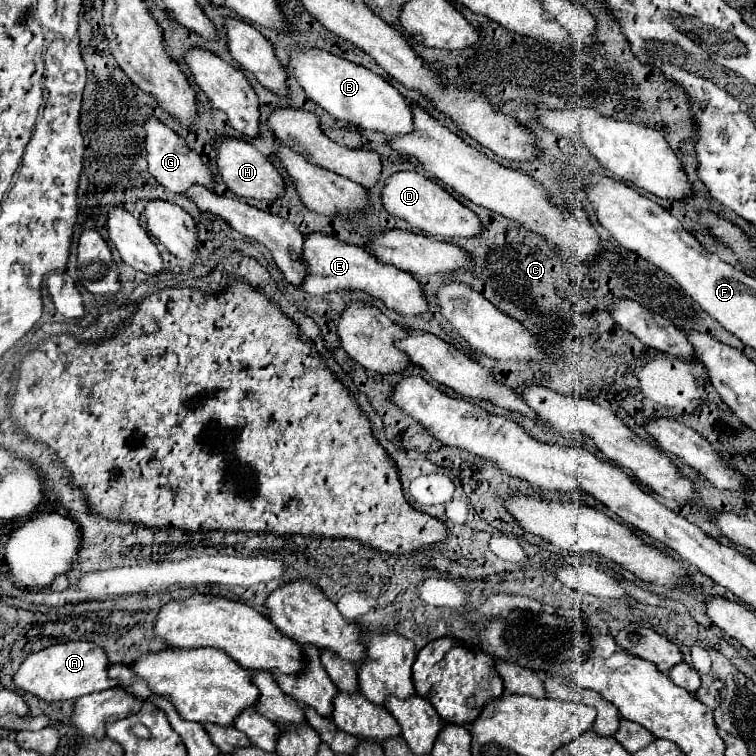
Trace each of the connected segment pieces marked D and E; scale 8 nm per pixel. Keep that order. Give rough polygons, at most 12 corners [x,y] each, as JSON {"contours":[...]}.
{"contours":[[[417,171],[387,179],[383,205],[441,239],[477,237],[481,219]],[[311,233],[303,289],[365,291],[399,315],[429,311],[413,275]]]}

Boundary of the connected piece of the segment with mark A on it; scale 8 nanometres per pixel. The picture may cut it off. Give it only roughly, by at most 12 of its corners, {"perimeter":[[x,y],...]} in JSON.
{"perimeter":[[91,641],[31,653],[15,673],[43,701],[79,699],[117,685]]}

